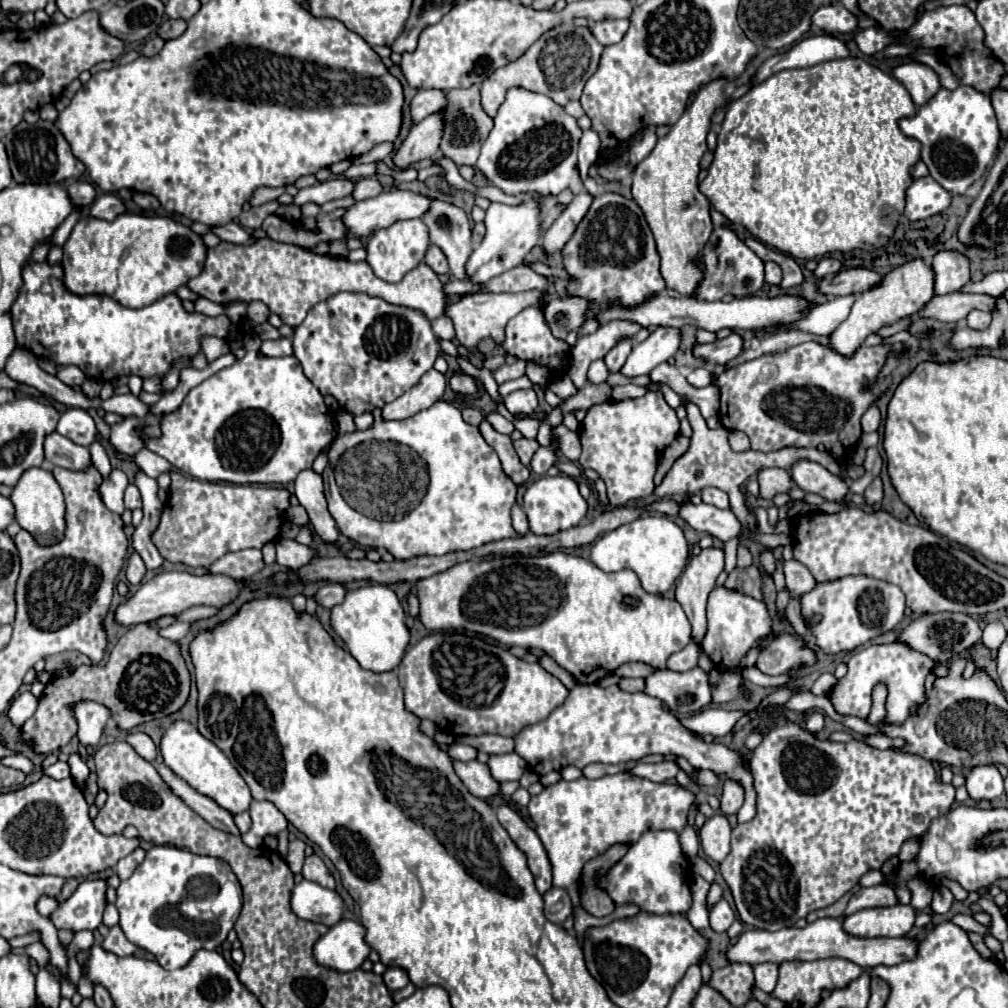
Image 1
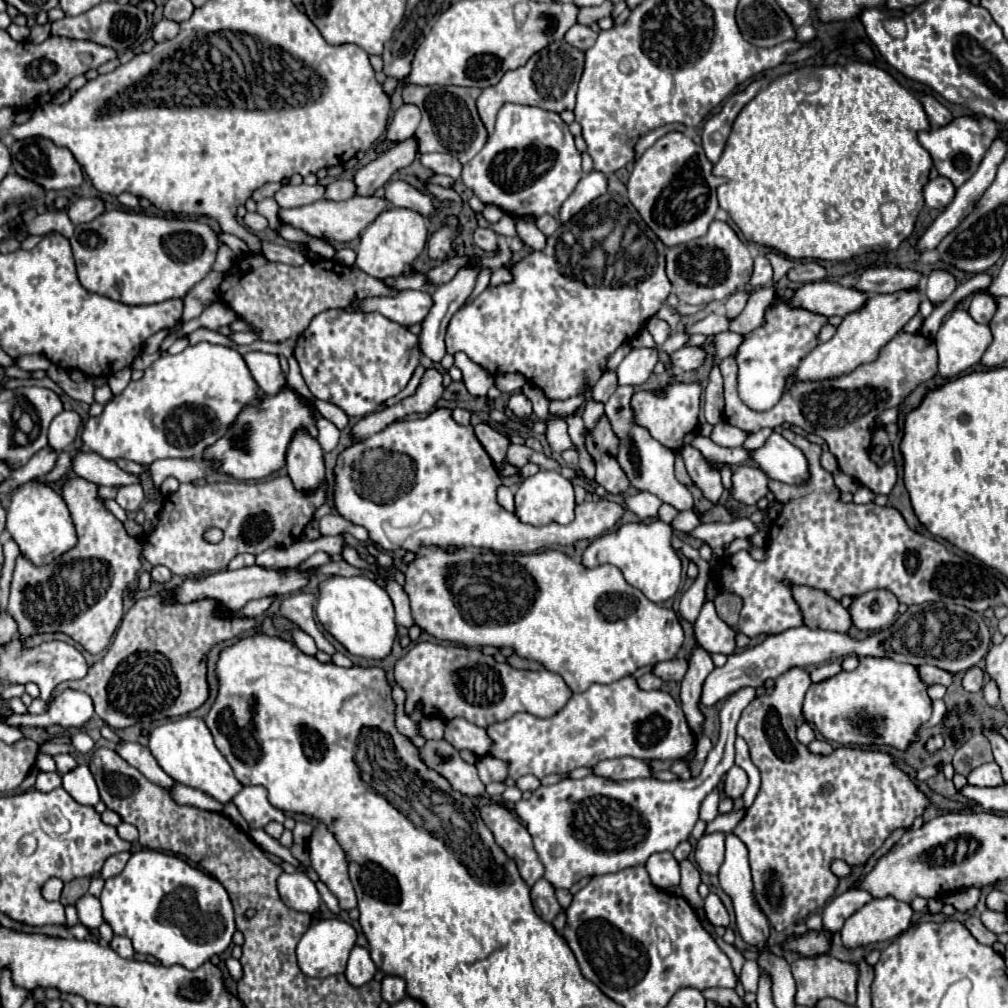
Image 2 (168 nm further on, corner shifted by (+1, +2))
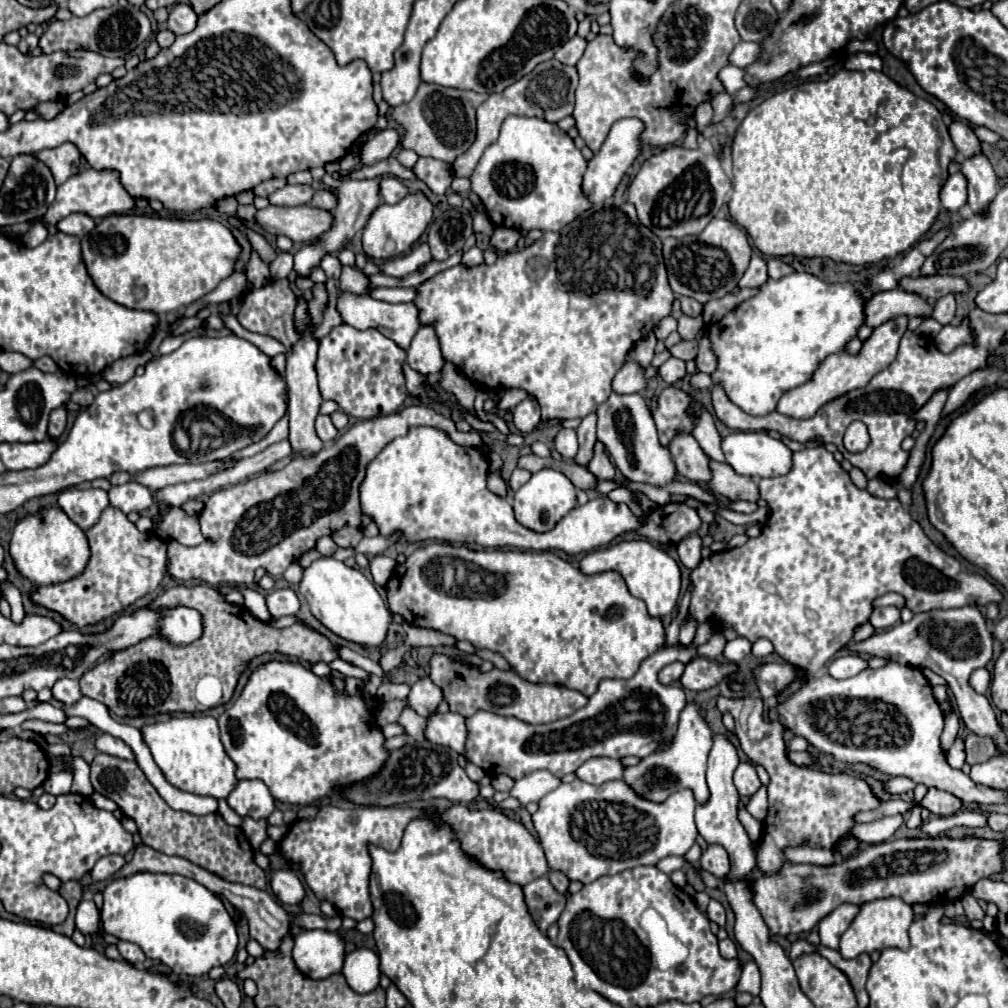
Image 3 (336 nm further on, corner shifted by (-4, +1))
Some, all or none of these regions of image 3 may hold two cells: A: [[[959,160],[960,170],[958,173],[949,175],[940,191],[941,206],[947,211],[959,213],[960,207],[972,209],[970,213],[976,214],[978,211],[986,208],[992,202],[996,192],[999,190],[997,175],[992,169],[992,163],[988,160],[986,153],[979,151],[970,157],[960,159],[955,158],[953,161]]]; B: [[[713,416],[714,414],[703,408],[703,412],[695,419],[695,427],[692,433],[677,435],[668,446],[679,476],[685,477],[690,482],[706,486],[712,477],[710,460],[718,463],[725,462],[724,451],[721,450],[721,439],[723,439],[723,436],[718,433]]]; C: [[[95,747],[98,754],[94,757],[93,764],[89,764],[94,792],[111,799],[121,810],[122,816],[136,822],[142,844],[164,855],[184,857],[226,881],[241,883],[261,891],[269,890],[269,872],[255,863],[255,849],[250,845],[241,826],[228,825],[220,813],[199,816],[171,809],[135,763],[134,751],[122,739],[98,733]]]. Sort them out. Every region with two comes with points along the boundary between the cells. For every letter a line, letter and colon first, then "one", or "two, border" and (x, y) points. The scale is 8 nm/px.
A: two, border (958, 172), (965, 179), (967, 206)
B: two, border (691, 433), (701, 450), (710, 459)
C: two, border (98, 752), (106, 752), (134, 761)

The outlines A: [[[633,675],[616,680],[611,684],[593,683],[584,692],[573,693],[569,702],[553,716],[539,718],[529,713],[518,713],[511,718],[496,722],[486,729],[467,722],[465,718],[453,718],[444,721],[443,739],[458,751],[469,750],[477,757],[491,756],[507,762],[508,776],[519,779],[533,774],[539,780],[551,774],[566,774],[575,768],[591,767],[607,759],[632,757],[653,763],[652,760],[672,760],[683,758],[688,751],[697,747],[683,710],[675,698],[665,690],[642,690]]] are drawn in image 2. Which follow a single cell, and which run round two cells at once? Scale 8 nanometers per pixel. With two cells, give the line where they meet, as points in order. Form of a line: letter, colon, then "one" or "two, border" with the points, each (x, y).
A: two, border (486, 729), (487, 736), (491, 741), (486, 754)

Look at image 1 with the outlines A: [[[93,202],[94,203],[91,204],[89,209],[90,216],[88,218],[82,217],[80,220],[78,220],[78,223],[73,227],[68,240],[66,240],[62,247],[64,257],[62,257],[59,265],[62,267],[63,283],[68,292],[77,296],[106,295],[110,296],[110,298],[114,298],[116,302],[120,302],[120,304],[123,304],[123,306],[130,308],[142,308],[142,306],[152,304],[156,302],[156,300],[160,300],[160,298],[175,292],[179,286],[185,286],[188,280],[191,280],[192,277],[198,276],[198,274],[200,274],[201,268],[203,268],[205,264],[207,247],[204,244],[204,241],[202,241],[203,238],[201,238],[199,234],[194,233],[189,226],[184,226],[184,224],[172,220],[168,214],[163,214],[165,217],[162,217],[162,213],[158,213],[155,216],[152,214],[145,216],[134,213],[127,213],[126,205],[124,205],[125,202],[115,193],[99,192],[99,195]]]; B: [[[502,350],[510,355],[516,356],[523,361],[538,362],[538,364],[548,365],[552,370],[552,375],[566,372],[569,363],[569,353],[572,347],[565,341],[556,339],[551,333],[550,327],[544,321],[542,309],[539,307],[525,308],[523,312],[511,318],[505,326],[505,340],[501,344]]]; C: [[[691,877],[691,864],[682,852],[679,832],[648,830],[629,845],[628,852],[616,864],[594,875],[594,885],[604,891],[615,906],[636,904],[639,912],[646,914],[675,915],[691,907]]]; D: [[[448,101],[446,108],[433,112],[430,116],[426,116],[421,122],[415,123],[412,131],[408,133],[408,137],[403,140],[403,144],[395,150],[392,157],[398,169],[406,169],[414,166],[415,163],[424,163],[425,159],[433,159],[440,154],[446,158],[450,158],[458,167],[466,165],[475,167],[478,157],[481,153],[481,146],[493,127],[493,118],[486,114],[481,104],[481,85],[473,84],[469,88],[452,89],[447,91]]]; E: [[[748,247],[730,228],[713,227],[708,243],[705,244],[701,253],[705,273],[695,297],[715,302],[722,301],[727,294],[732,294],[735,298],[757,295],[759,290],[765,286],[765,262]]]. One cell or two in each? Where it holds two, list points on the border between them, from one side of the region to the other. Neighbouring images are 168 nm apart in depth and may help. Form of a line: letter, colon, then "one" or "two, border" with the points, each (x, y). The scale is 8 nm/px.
A: two, border (126, 213), (123, 212), (110, 221), (90, 215)
B: one
C: one
D: two, border (446, 108), (443, 117), (443, 133), (439, 143), (440, 153)
E: one

